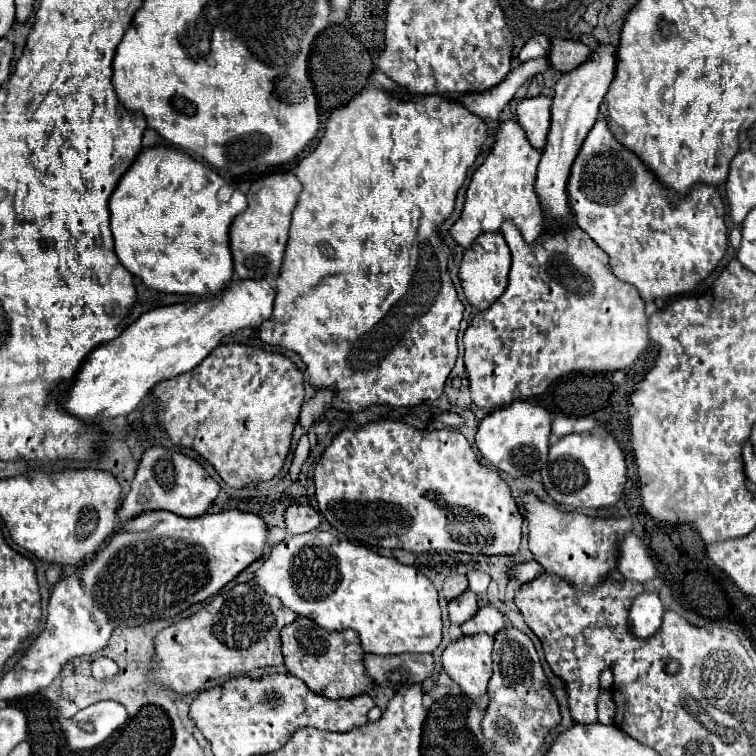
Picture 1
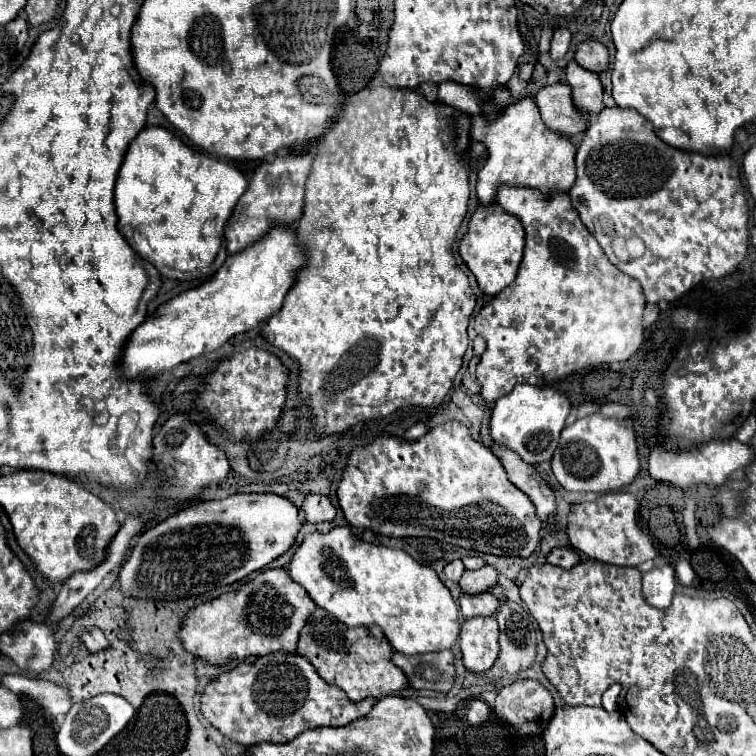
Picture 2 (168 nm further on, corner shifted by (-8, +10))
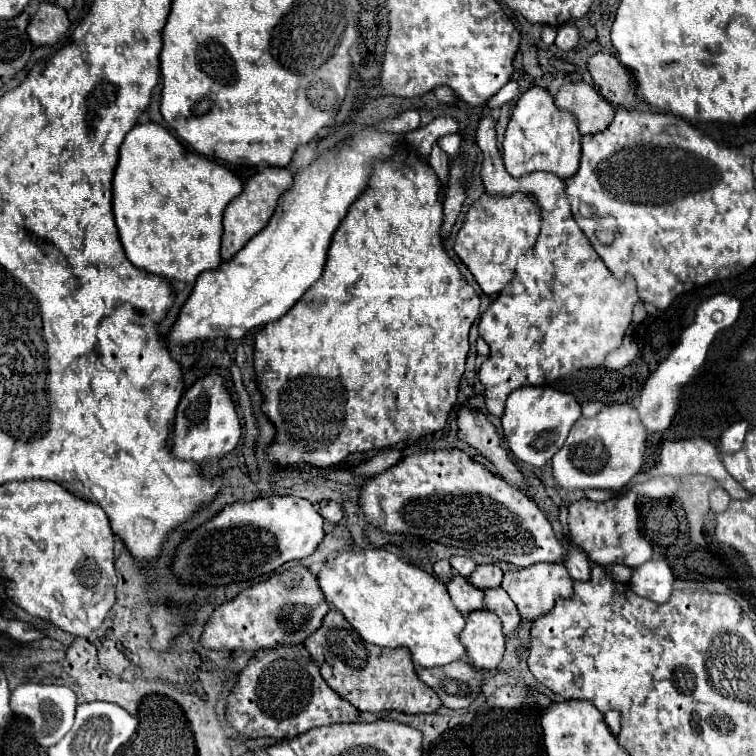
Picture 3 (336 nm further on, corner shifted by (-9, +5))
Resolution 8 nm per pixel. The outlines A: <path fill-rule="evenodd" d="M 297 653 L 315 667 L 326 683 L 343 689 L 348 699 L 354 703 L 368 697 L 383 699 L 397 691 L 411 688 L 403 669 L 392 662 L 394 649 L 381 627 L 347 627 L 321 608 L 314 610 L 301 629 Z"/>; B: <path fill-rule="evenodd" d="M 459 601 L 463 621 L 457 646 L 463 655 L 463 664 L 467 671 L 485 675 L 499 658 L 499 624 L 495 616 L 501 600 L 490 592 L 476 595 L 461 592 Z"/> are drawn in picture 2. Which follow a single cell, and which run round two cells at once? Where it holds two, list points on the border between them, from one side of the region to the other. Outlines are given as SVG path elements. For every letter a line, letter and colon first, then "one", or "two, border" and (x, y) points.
A: one
B: two, border (494, 616), (472, 616), (463, 620)

